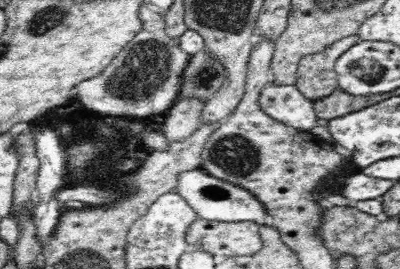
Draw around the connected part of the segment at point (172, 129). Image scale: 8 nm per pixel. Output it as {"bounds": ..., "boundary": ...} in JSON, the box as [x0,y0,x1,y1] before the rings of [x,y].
{"bounds":[160,97,206,141],"boundary":[[[194,97],[178,101],[165,114],[165,120],[160,124],[160,131],[169,141],[181,141],[198,130],[202,108],[206,102]]]}

